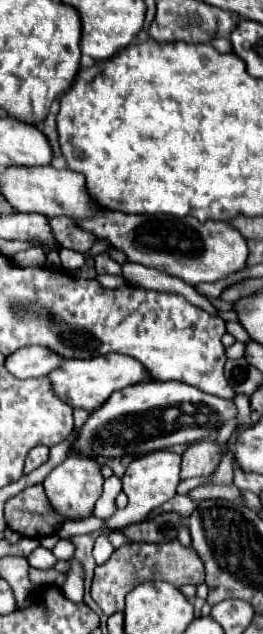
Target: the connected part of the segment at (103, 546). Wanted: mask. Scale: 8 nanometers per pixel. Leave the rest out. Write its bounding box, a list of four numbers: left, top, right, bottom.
[94,533,114,565]

